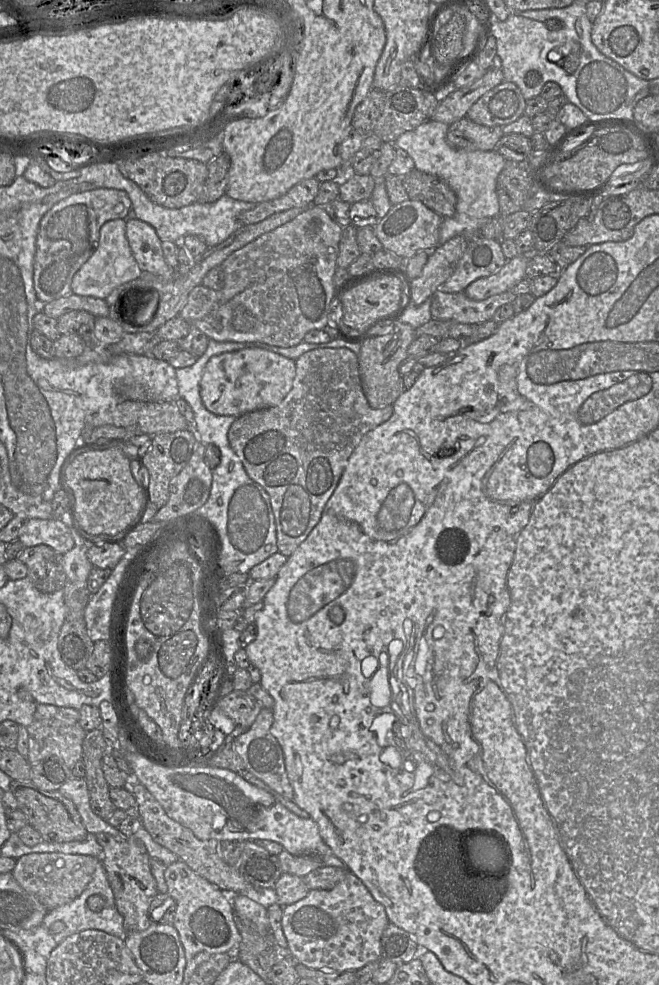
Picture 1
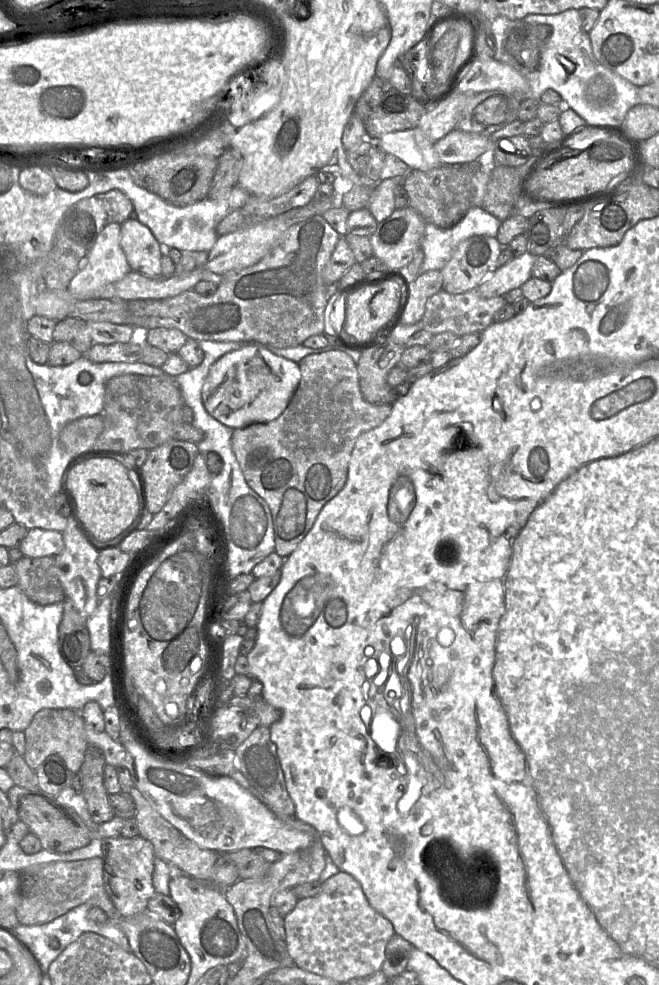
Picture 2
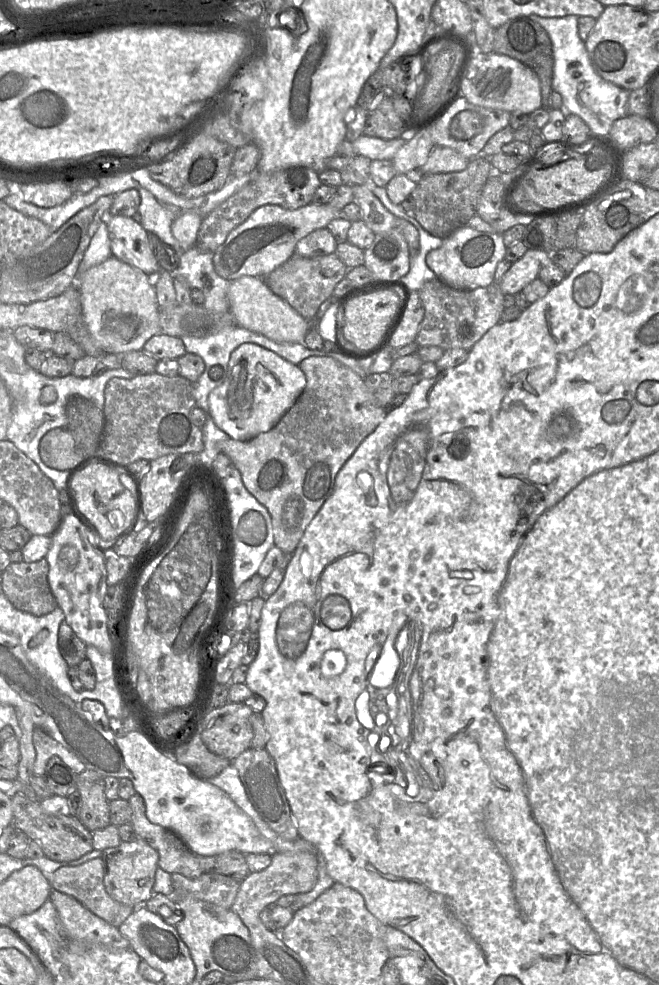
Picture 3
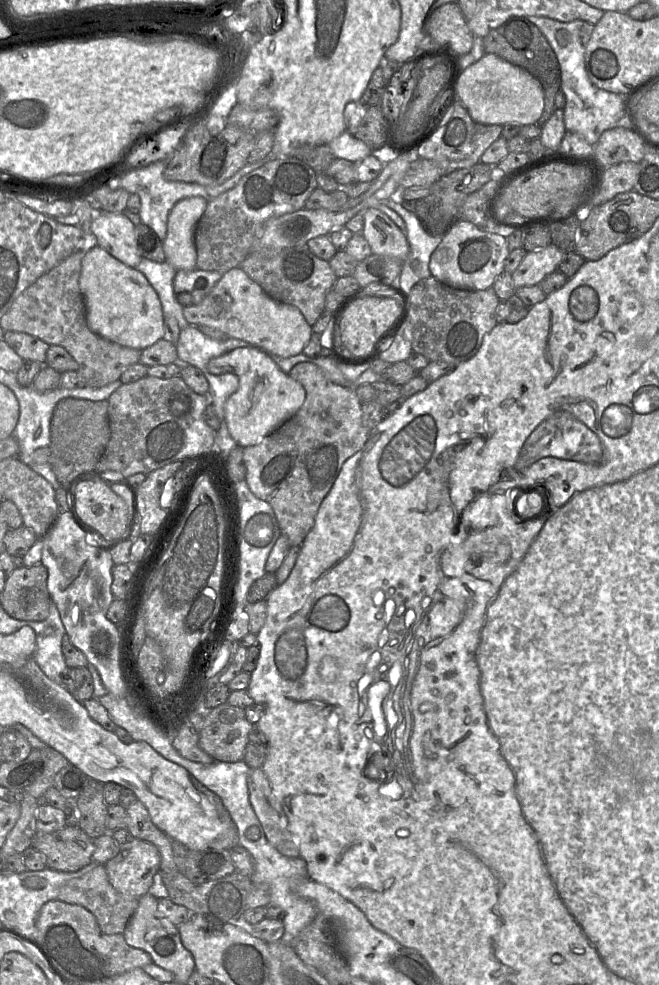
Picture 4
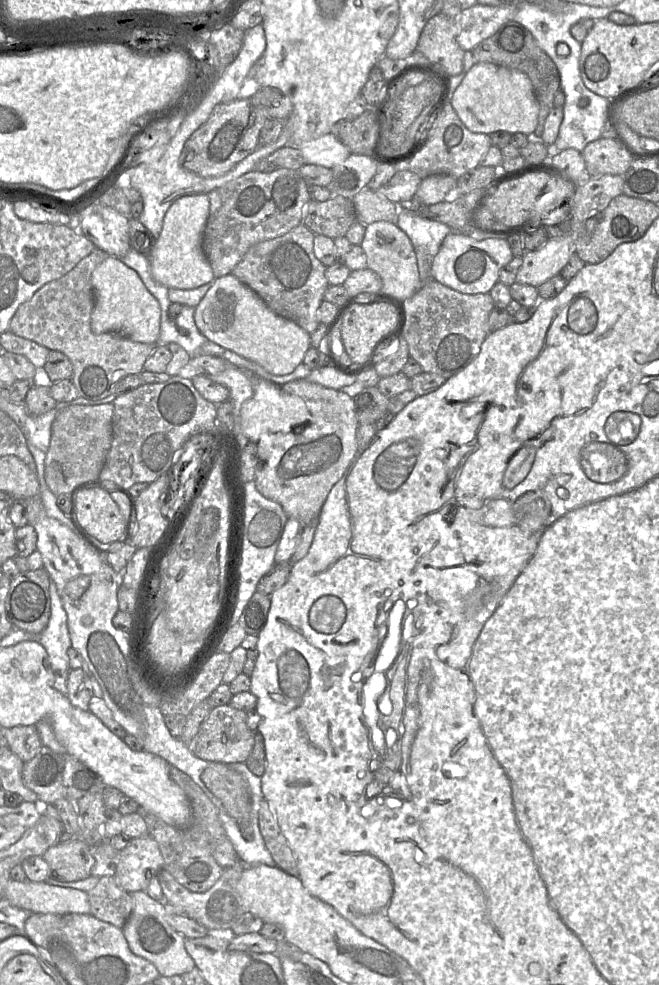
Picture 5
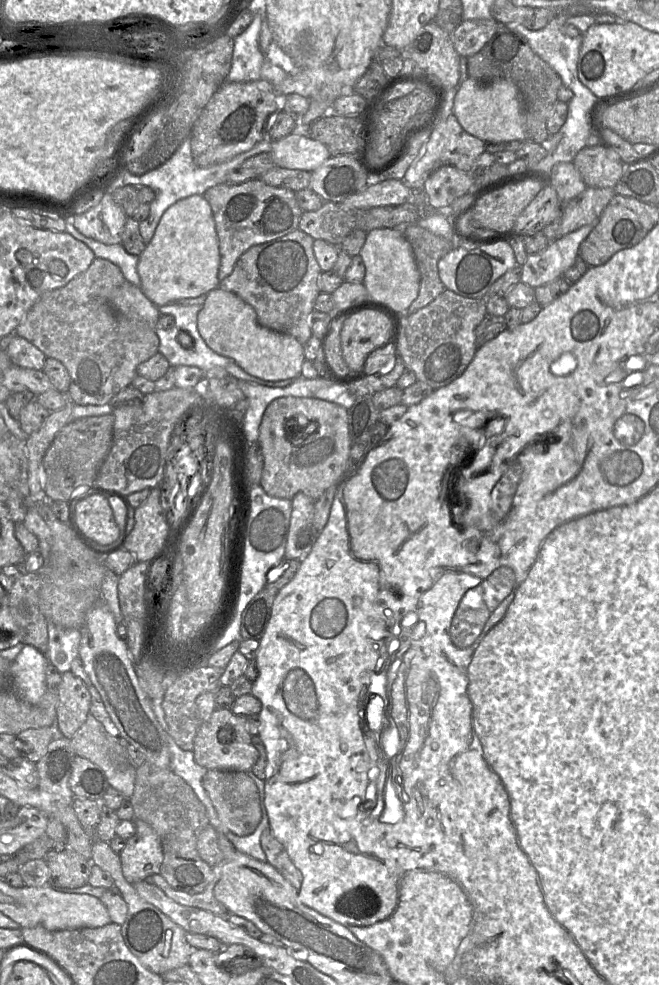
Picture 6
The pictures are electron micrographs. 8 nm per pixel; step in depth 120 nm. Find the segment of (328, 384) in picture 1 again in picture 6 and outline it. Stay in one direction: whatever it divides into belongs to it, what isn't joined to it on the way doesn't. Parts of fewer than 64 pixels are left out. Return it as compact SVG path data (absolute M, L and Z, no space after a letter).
M280 397L266 408L259 426L257 443L263 454L260 486L268 496L292 500L297 493L304 493L317 500L333 484L345 476L352 442L348 428L346 408L314 397Z

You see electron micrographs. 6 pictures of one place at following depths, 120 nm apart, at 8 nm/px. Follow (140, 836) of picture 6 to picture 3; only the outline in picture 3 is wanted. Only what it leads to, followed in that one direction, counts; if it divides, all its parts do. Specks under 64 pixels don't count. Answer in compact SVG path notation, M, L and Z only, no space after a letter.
M140 838L122 841L119 846L104 850L102 859L105 863L104 886L114 900L138 907L151 898L159 855L147 842Z

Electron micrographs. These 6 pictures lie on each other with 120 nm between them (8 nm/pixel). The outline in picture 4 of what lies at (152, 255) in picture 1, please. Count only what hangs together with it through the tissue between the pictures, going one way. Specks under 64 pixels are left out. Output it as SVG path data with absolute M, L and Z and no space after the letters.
M95 211L91 222L95 244L129 267L142 260L136 241L136 226L123 213Z

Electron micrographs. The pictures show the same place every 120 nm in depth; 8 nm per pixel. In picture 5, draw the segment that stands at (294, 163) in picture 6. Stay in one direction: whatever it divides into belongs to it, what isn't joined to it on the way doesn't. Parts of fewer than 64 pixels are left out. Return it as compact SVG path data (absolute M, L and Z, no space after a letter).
M332 133L305 141L298 146L305 164L334 168L342 164L351 154L348 148Z

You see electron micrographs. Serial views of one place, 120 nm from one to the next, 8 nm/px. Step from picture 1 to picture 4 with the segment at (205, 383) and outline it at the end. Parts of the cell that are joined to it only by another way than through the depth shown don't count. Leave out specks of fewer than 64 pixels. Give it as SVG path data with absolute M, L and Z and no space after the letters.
M254 347L236 348L212 358L207 369L213 375L232 373L238 377L237 390L224 404L224 416L229 434L240 447L259 444L290 419L305 401L303 386L284 373L268 353Z

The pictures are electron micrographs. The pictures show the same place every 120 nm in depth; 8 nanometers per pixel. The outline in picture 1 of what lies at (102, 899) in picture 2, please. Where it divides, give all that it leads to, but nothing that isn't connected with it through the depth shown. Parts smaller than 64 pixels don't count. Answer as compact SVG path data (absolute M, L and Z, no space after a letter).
M30 853L17 859L11 873L26 892L52 910L77 898L91 881L98 864L99 858L88 855Z

